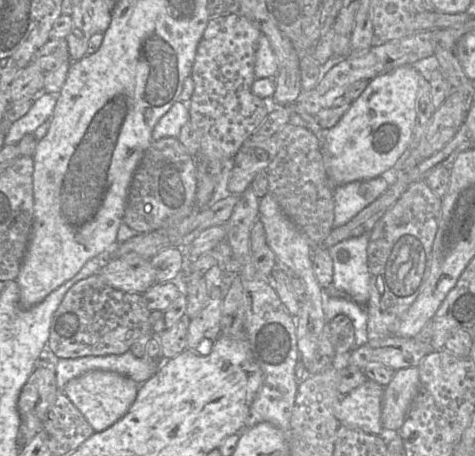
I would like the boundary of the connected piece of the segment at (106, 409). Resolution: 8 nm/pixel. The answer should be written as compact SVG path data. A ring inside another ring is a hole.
M94 370L71 379L63 391L83 414L95 432L101 432L121 419L136 399L139 384L116 372Z

